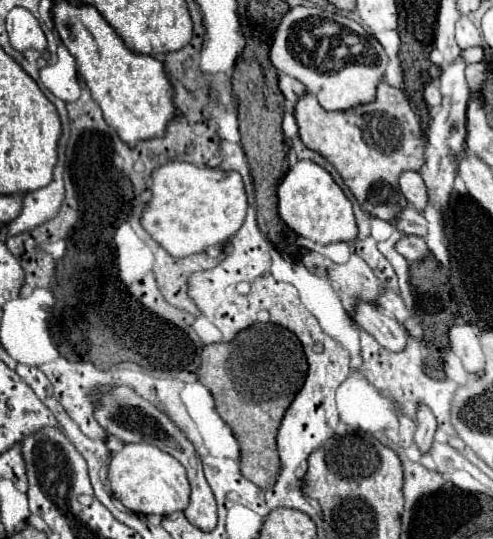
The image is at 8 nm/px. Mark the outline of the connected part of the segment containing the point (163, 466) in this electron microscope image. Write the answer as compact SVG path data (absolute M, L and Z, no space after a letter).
M126 444L120 452L114 452L108 464L108 480L114 498L138 514L168 516L176 510L184 510L190 502L190 484L184 466L152 444Z

